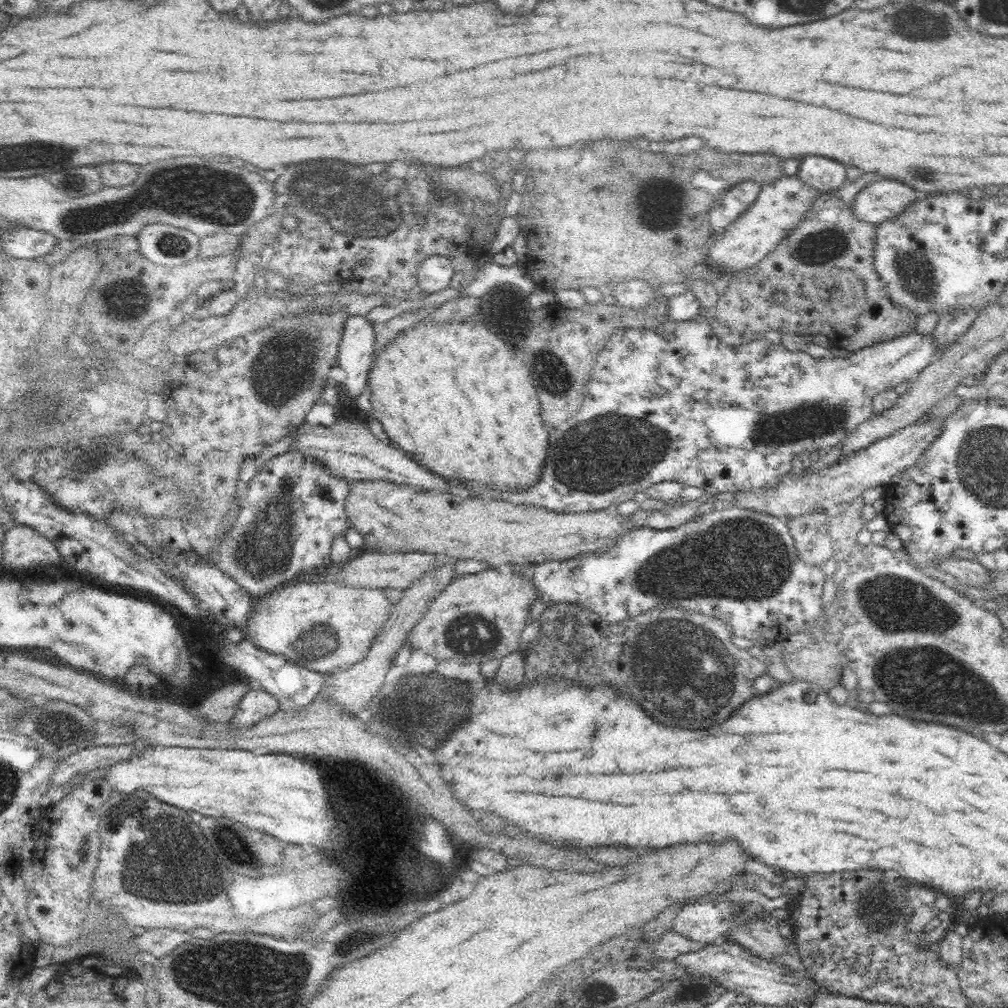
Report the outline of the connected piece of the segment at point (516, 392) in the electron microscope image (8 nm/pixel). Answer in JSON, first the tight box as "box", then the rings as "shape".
{"box":[368,320,548,496],"shape":[[[421,320],[414,327],[408,328],[384,350],[375,354],[372,366],[370,368],[368,384],[372,390],[372,406],[374,406],[374,414],[376,418],[384,424],[384,430],[388,432],[388,436],[392,438],[392,442],[398,442],[400,448],[404,448],[406,452],[410,452],[414,456],[416,462],[420,462],[420,466],[428,468],[430,472],[434,472],[436,476],[446,478],[448,484],[458,484],[458,488],[466,490],[470,496],[500,496],[504,492],[518,492],[518,490],[528,490],[532,484],[536,484],[540,480],[542,468],[544,468],[544,460],[546,460],[546,452],[548,452],[548,432],[544,428],[542,418],[538,416],[538,394],[534,390],[532,378],[528,368],[514,358],[514,352],[510,348],[506,348],[506,344],[494,336],[482,322],[468,322],[468,324],[452,324],[450,326],[424,326]]]}

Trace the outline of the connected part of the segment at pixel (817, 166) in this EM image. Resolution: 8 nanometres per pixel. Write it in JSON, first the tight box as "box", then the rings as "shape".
{"box":[797,156,847,193],"shape":[[[808,156],[802,160],[797,176],[822,193],[835,192],[847,183],[847,170],[843,164],[826,156]]]}

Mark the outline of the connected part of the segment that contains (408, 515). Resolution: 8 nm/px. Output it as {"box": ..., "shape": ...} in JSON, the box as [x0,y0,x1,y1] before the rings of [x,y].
{"box":[346,479,630,569],"shape":[[[384,479],[352,481],[356,482],[350,490],[346,502],[346,515],[348,520],[362,536],[364,536],[364,550],[402,550],[402,552],[421,551],[432,556],[444,555],[450,559],[483,560],[489,566],[497,569],[507,569],[512,566],[524,564],[542,564],[552,560],[568,560],[578,558],[594,552],[606,550],[620,534],[626,534],[630,528],[628,516],[612,512],[609,509],[596,510],[596,512],[552,512],[546,508],[512,504],[512,502],[492,502],[478,504],[476,508],[460,508],[466,504],[458,496],[450,492],[428,492],[418,490],[408,484],[394,484]]]}

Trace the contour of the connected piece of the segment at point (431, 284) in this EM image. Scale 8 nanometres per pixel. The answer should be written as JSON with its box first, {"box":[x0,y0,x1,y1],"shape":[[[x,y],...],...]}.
{"box":[416,255,455,296],"shape":[[[446,255],[428,256],[418,267],[416,293],[427,296],[448,289],[455,275],[454,270],[450,258]]]}

